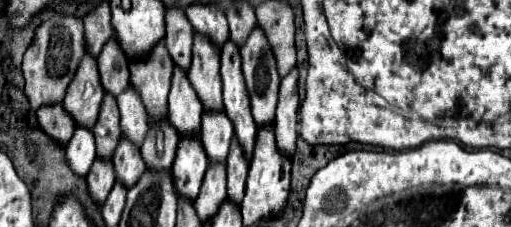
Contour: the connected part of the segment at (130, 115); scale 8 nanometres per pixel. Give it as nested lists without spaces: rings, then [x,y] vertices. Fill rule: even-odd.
[[[129,87],[117,97],[117,103],[119,103],[119,115],[121,115],[121,133],[125,139],[129,139],[139,147],[141,139],[145,139],[149,131],[145,107],[139,99],[139,93],[133,87]]]

